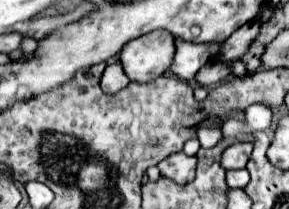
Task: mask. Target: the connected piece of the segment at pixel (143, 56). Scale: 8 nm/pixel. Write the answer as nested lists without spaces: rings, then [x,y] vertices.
[[[156,30],[128,42],[120,52],[120,62],[132,82],[152,82],[164,74],[174,58],[176,38],[170,32]]]

